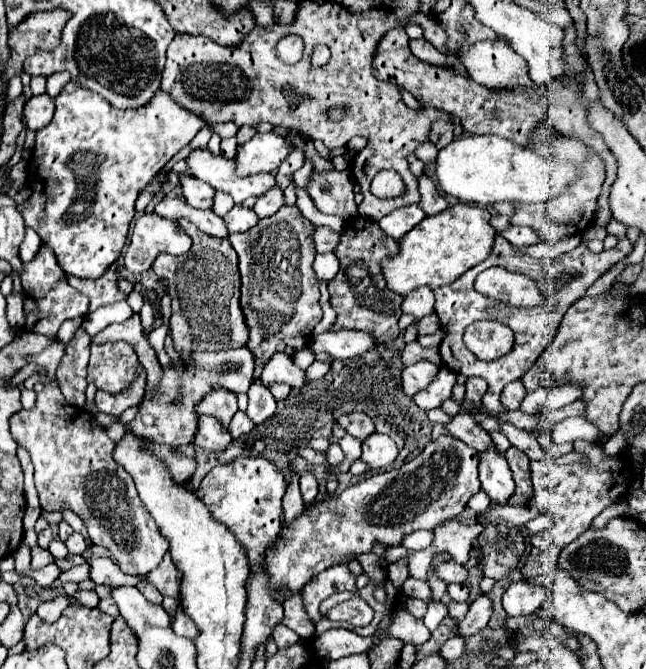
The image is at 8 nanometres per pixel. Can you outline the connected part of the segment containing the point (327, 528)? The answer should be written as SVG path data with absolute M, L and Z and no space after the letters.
M441 435L403 467L375 473L343 489L339 495L307 505L303 515L293 519L287 527L281 527L277 543L263 553L271 597L283 605L287 589L293 593L301 591L313 575L327 567L349 563L361 553L369 553L373 543L397 547L405 535L417 529L433 533L437 525L453 521L479 491L477 467L477 451L471 451L471 447L451 435Z

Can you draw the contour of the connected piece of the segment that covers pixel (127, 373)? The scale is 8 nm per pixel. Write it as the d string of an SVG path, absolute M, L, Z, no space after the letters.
M103 343L101 353L95 355L91 349L87 381L107 393L119 393L137 377L139 367L137 355L129 343Z

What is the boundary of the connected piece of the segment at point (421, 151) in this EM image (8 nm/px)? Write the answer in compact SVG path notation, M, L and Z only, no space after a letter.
M421 143L417 149L415 149L415 155L423 161L423 163L433 163L435 161L435 155L437 155L437 147L433 143Z

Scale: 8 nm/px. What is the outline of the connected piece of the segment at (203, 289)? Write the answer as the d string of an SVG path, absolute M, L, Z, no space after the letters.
M179 221L179 227L193 239L193 247L185 257L159 255L151 267L155 275L165 281L165 291L171 297L173 315L169 327L177 353L187 359L191 351L243 347L247 343L247 325L243 323L243 311L239 307L239 269L235 249L229 239L209 237L189 221Z

